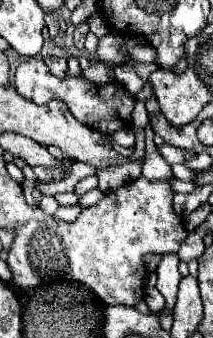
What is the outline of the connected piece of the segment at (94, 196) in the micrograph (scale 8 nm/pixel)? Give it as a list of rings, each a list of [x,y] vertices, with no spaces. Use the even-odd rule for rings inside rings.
[[[95,188],[95,190],[87,192],[85,196],[81,196],[81,200],[79,200],[79,206],[81,206],[81,208],[89,208],[89,206],[97,204],[101,198],[103,198],[103,192],[101,192],[99,188]]]

